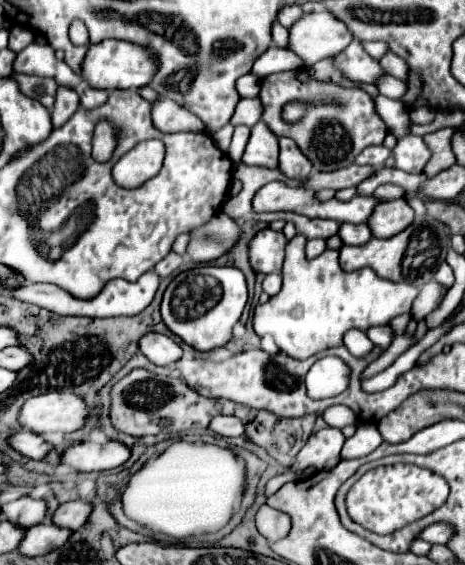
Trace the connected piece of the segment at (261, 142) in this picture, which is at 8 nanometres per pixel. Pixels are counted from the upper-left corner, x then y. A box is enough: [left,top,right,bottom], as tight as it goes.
[241,122,279,168]

